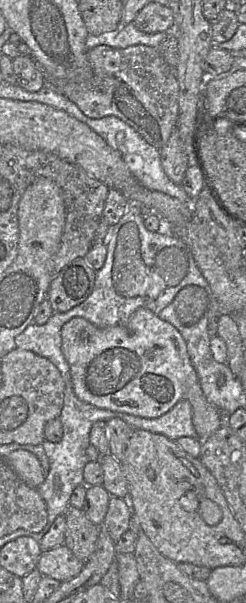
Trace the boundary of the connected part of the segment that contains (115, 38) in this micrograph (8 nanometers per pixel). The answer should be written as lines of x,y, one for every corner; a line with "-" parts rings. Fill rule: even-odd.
133,22
123,24
116,30
99,35
88,34
86,47
91,49
97,45
113,48
126,48
131,45
147,45
157,48
168,32
146,33
138,30

